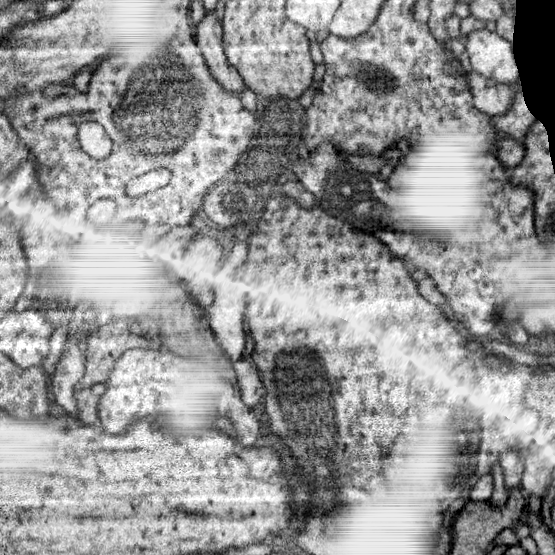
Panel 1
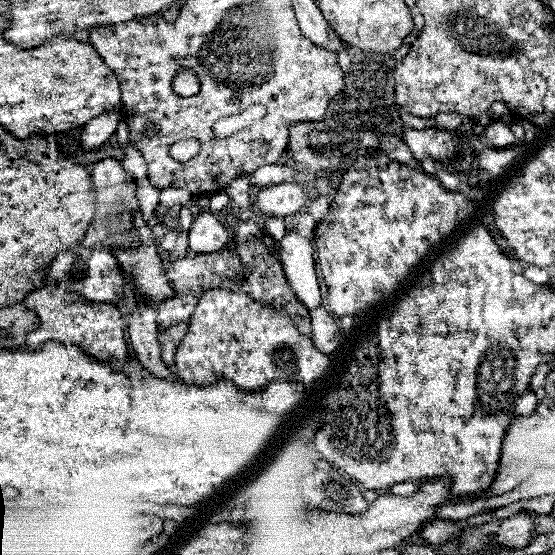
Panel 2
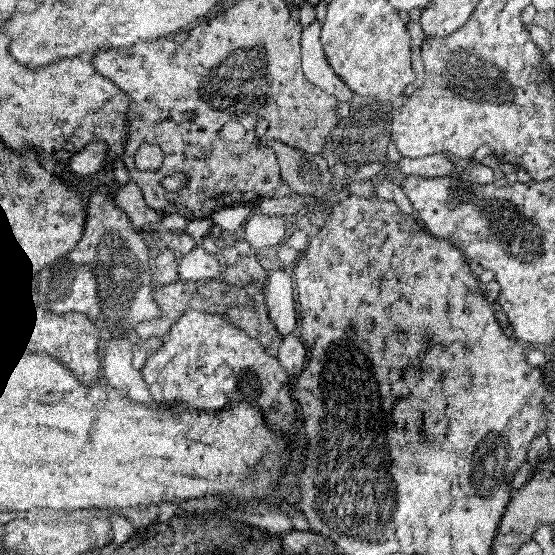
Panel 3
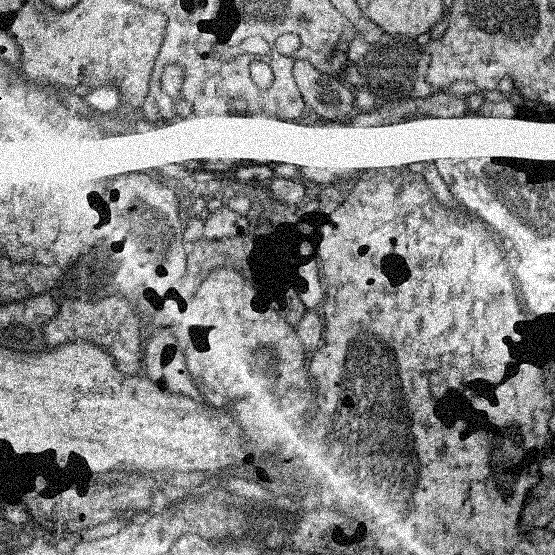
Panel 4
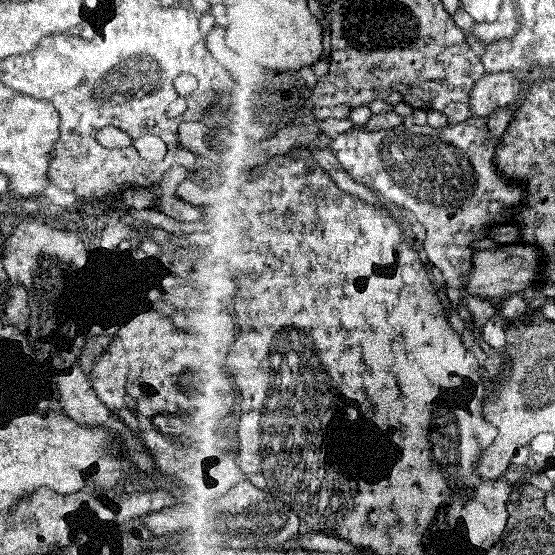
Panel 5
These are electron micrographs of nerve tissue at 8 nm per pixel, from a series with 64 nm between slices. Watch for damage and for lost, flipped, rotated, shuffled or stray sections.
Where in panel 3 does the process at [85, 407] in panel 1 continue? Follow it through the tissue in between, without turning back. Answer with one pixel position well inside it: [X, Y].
[144, 350]

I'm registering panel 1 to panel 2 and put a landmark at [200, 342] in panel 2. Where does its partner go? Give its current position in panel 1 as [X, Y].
[123, 398]

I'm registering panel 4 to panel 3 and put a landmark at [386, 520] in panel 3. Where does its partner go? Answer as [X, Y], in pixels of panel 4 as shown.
[401, 495]

